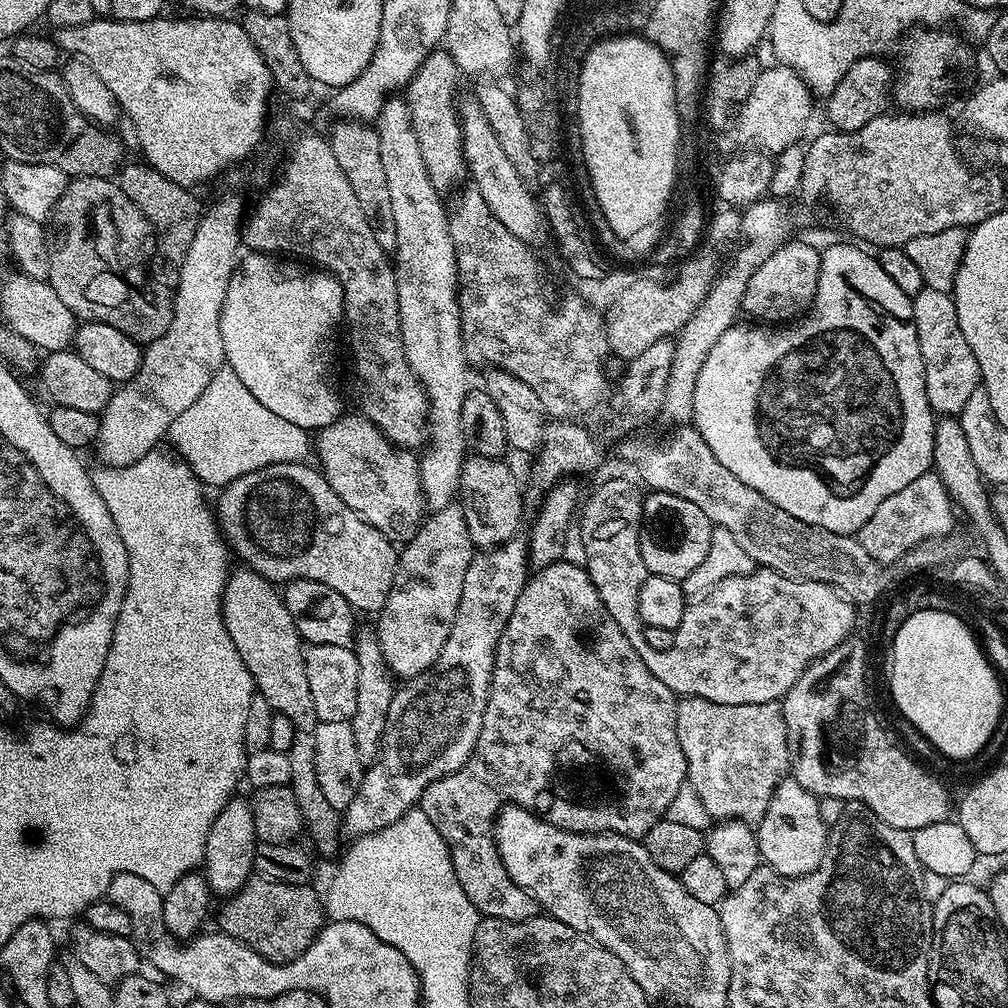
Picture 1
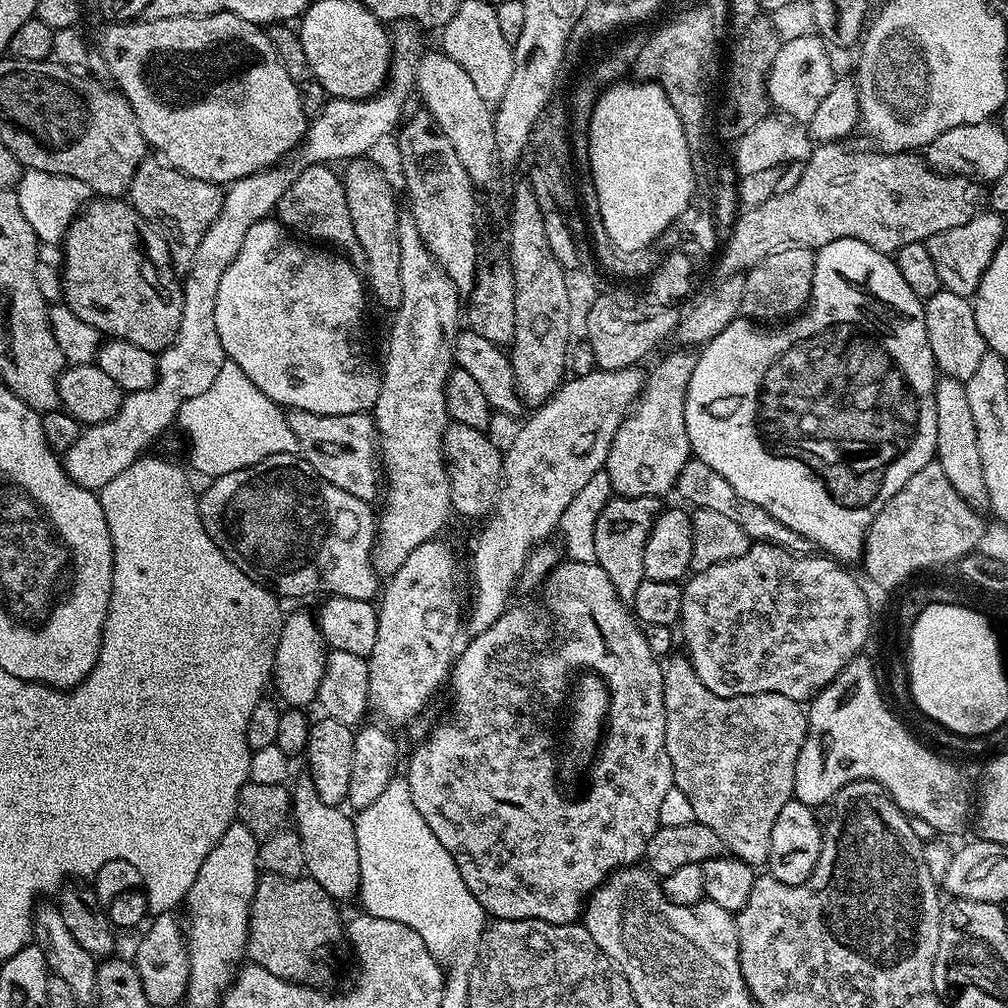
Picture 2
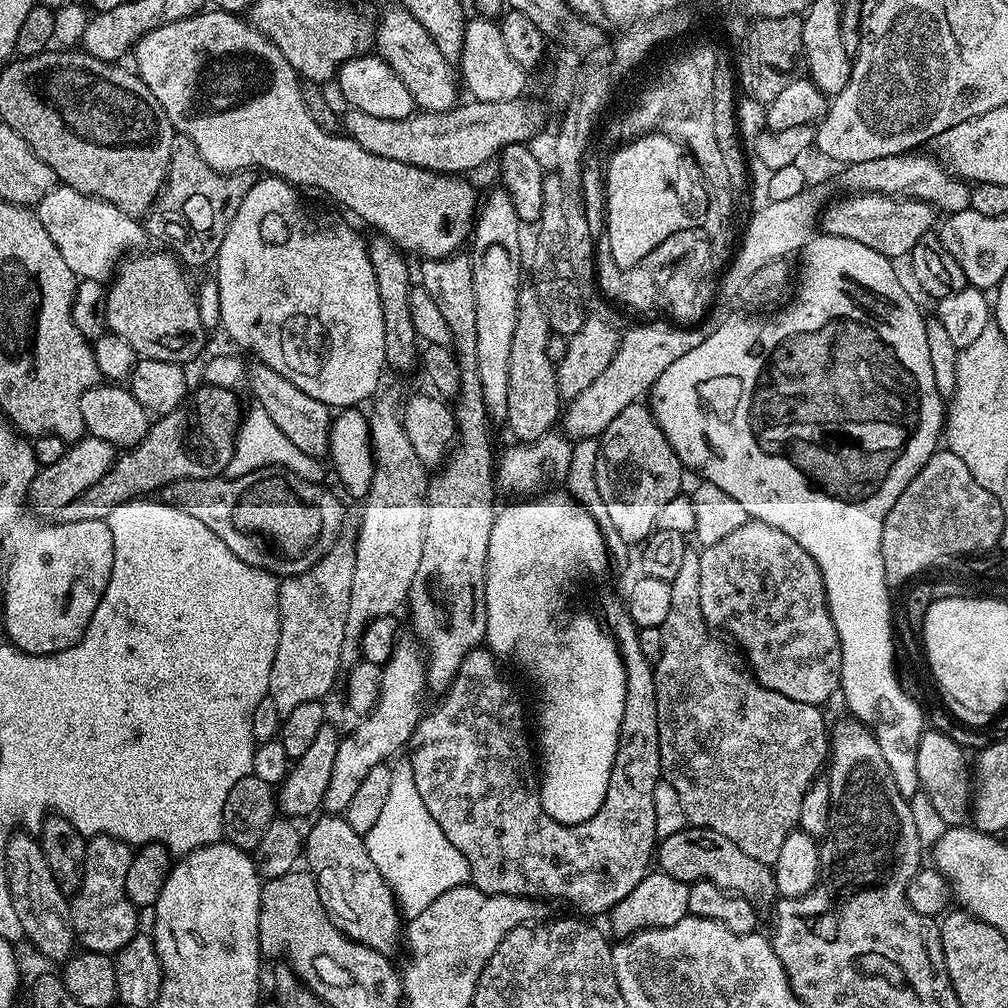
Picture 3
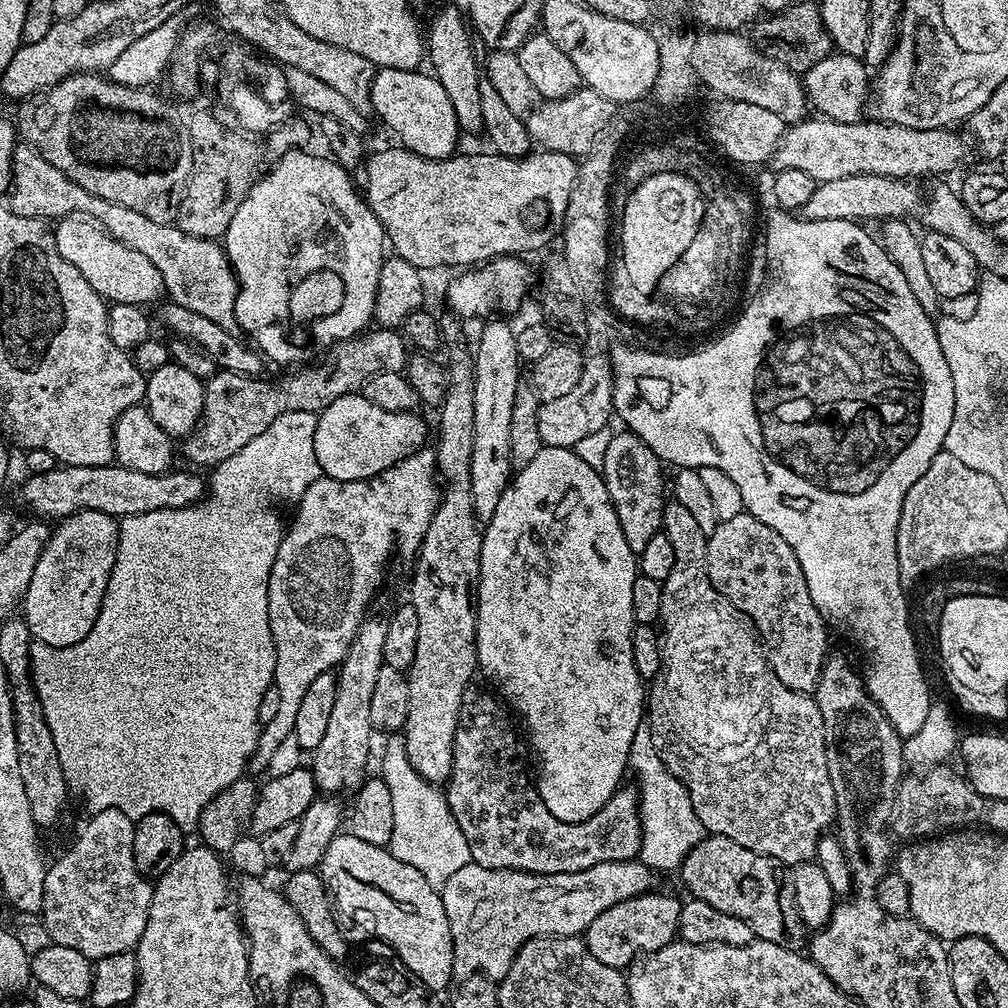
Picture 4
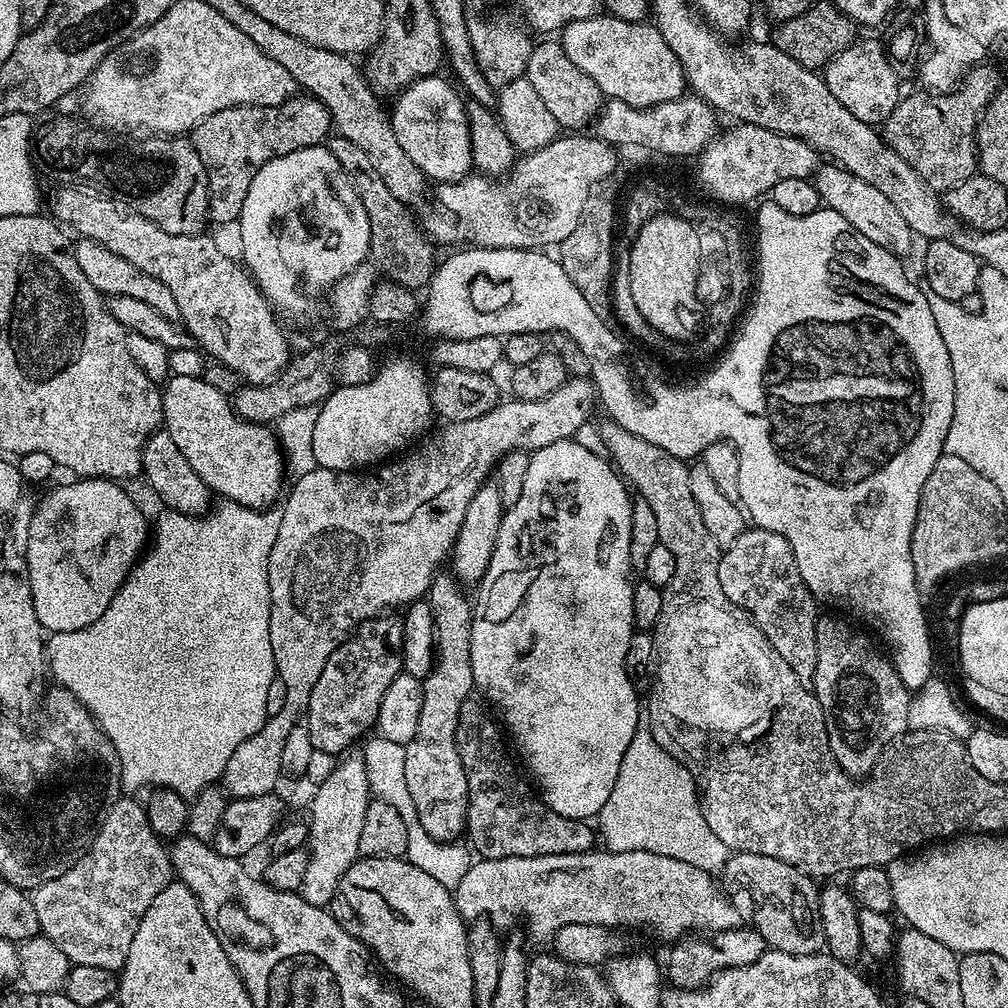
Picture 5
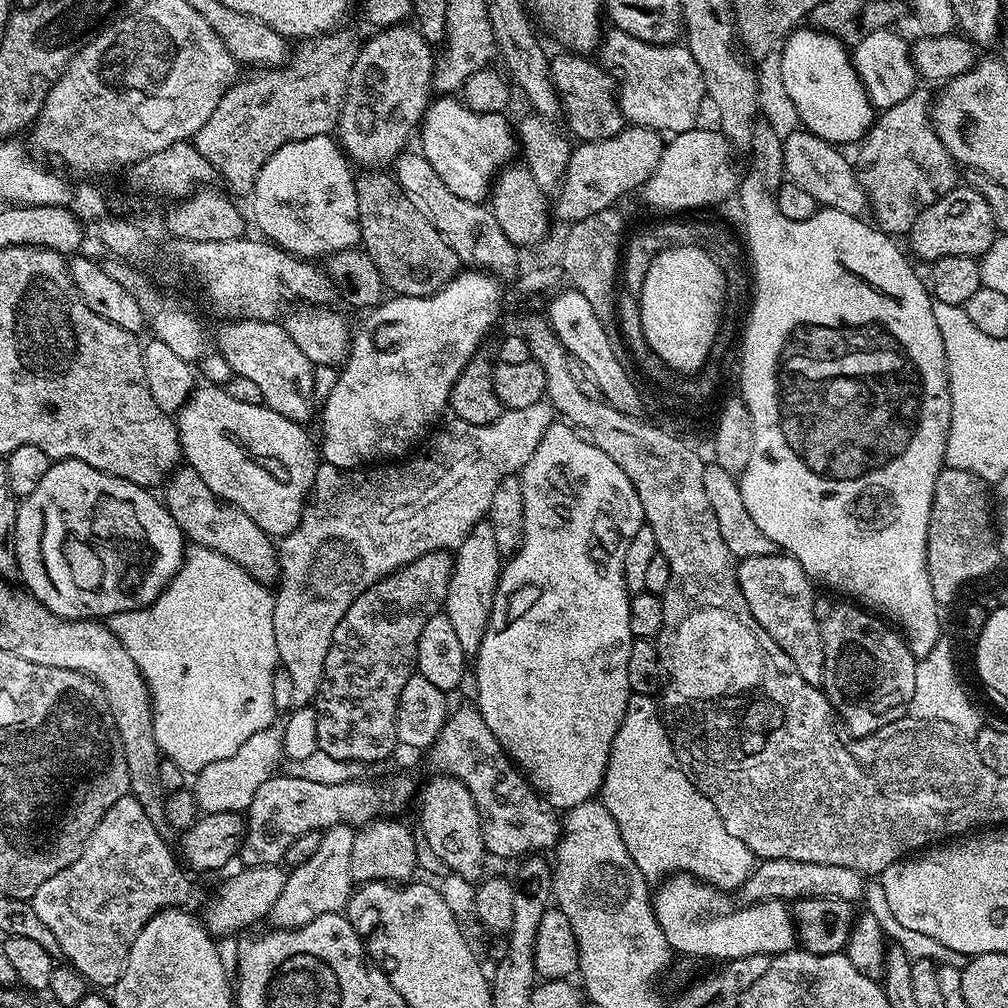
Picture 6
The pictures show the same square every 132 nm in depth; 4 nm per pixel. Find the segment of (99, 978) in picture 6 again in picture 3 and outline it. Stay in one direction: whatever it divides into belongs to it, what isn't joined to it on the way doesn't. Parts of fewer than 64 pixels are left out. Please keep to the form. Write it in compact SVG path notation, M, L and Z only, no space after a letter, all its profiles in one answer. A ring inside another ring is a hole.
M94 836L88 840L84 877L70 904L72 929L76 932L76 939L81 949L115 954L122 946L126 946L126 942L130 942L130 938L138 934L139 928L136 928L140 924L139 918L136 917L139 916L138 910L130 902L130 898L126 898L126 870L130 870L133 855L133 845L126 843L125 840L113 836Z

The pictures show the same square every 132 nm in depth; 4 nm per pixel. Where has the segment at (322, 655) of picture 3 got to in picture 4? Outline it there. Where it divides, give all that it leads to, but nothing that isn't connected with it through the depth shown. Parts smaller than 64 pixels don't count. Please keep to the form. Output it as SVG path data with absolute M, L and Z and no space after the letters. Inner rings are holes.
M425 446L369 480L339 480L322 474L314 482L310 482L308 489L298 497L297 504L300 505L296 508L296 517L281 535L268 583L270 634L276 647L274 686L278 690L280 706L278 715L260 729L256 749L252 751L252 759L248 761L249 773L267 773L270 757L275 753L276 747L292 735L298 706L302 703L310 682L314 682L318 674L332 672L343 661L348 647L354 642L361 624L369 615L368 607L384 580L384 567L387 566L392 551L397 548L408 558L415 557L419 552L426 526L430 526L430 518L434 518L434 510L440 504L440 500L432 500L433 494L438 491L436 480L438 481L436 454L431 447Z

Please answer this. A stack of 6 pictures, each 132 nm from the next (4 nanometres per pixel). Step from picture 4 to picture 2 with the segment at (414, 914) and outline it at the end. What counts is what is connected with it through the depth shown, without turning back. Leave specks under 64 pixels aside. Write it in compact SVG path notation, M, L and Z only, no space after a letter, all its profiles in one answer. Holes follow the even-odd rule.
M303 775L298 777L296 785L291 785L290 788L292 798L290 816L294 821L294 831L299 834L302 842L307 875L316 880L318 886L322 886L322 890L326 890L326 894L330 894L333 900L343 902L351 896L353 899L360 891L358 842L353 817L343 807L322 802L318 798L318 790L314 790L311 775Z

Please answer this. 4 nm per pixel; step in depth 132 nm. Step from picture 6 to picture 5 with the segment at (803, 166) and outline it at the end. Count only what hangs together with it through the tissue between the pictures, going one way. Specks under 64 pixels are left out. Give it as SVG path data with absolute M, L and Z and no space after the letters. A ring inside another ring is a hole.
M821 163L814 173L814 183L823 207L835 212L839 219L850 222L858 234L870 238L870 242L882 246L893 256L900 258L903 252L910 251L914 233L910 226L906 226L906 218L898 214L894 202L890 202L890 198L886 198L886 194L880 193L875 186L870 186L870 182L862 182L862 178L850 174L839 163L827 163Z

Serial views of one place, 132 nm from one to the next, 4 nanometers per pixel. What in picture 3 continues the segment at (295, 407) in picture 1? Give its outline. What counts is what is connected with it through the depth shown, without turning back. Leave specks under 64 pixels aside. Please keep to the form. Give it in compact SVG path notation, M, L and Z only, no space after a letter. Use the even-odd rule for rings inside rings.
M265 175L257 179L252 189L242 198L242 206L238 206L238 214L230 222L230 230L226 230L226 238L222 238L222 246L216 251L214 261L214 279L220 291L220 319L228 336L236 344L241 344L248 352L253 352L259 363L270 366L270 370L278 370L282 378L294 382L298 390L310 394L310 398L318 398L318 402L328 405L333 410L356 408L363 400L371 401L377 395L376 387L380 384L380 371L385 371L386 330L382 322L382 302L378 294L378 282L374 282L374 266L370 266L370 254L365 237L360 237L348 224L340 220L331 220L328 216L320 216L315 220L304 213L300 205L300 196L295 187L278 176Z

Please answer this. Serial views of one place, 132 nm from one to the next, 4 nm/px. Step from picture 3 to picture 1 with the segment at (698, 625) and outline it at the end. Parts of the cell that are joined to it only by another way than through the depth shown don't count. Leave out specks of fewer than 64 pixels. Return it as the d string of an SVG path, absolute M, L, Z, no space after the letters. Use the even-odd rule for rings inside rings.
M697 696L683 697L676 705L676 733L686 762L687 787L698 794L709 817L716 822L739 822L759 825L776 787L790 772L788 731L784 709L776 702L719 704Z

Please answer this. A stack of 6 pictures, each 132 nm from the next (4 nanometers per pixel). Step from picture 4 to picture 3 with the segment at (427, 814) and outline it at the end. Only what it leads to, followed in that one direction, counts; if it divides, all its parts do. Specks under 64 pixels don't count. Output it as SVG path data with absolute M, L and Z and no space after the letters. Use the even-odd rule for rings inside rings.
M400 758L391 770L390 794L382 818L377 828L364 837L364 845L370 858L374 858L374 866L378 866L382 878L391 886L399 907L413 917L426 910L434 898L446 894L446 890L469 883L468 863L462 853L454 850L454 842L442 834L442 826L430 818L430 810L426 810L426 802L422 802L422 794L418 794L414 784L412 765Z

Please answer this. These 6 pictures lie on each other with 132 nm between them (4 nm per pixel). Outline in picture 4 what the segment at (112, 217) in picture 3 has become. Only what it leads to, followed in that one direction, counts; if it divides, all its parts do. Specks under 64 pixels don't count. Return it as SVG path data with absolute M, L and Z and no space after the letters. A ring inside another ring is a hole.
M65 216L54 228L58 254L94 286L98 295L112 304L134 304L147 306L151 300L165 295L162 274L158 274L158 266L138 254L138 250L130 250L122 242L118 242L105 228L101 228L94 220L82 216Z

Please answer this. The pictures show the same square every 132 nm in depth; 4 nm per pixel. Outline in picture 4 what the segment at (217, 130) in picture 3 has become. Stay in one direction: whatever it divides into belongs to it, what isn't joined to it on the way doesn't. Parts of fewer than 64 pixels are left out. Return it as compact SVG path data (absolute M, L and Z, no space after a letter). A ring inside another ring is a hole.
M403 146L396 148L384 148L381 152L376 152L367 157L368 177L362 184L362 192L366 197L366 203L371 208L372 213L378 217L383 226L387 239L390 241L390 248L395 255L401 256L406 262L413 264L415 268L427 270L427 268L452 268L455 264L460 266L476 266L481 262L487 262L498 256L511 256L521 254L520 252L536 252L539 248L544 248L552 239L561 235L564 227L564 215L566 214L567 203L570 200L571 188L575 184L577 173L577 161L571 156L561 152L545 152L543 150L529 151L527 156L498 156L487 154L488 156L460 156L453 154L447 160L428 160L425 156L419 156L408 151Z

